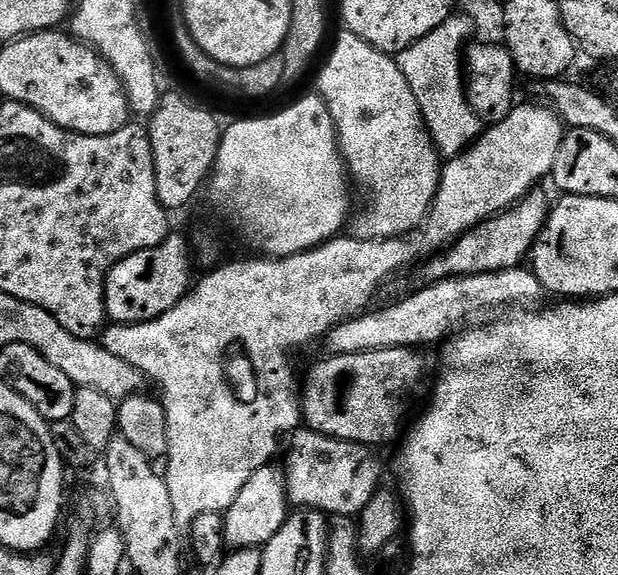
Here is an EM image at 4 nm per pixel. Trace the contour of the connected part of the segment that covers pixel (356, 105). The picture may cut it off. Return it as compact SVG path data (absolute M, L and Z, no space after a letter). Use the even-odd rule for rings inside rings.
M344 32L320 74L318 94L327 104L336 125L336 140L340 144L340 154L344 157L351 181L357 187L360 185L368 197L368 210L355 215L355 237L398 238L409 234L424 221L432 206L440 187L442 159L436 153L436 146L424 123L416 93L410 84L406 84L406 76L402 76L395 57L375 50L356 34Z

